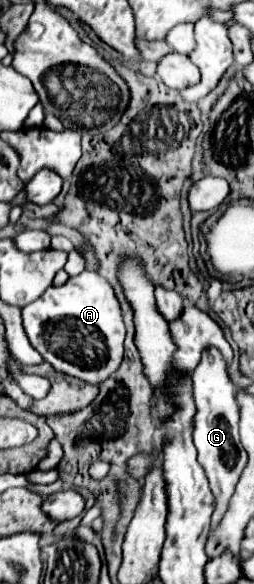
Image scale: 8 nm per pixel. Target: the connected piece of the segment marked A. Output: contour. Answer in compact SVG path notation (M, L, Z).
M81 272L63 286L51 286L23 308L23 324L33 348L59 372L101 384L123 360L125 324L109 282L97 272Z

